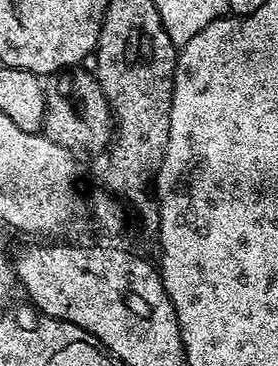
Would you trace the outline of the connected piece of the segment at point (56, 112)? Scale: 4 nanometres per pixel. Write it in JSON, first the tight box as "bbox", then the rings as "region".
{"bbox":[45,69,112,153],"region":[[[67,69],[45,80],[46,138],[73,153],[80,151],[105,152],[111,146],[112,116],[102,86],[89,70]]]}

